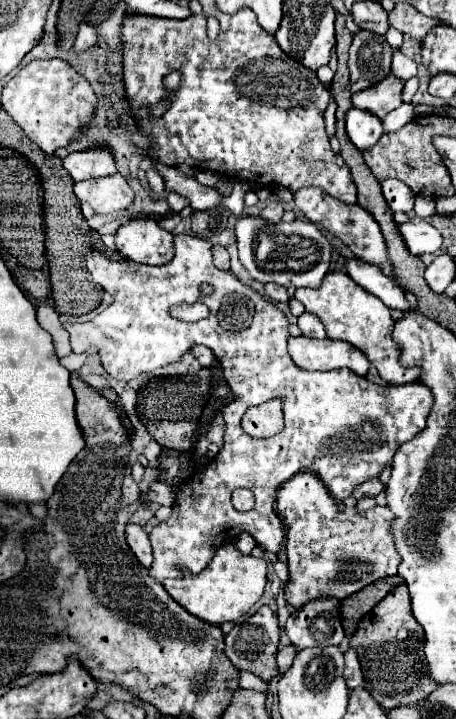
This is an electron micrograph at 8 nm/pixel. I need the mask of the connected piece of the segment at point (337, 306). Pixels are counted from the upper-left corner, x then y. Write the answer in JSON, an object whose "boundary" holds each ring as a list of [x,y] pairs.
{"boundary":[[[333,270],[325,274],[325,280],[319,288],[297,288],[295,300],[299,300],[305,306],[305,312],[317,314],[327,330],[327,338],[333,340],[345,340],[359,348],[367,360],[377,368],[379,376],[389,384],[407,384],[415,382],[419,378],[419,368],[403,368],[398,359],[401,353],[398,344],[391,338],[385,338],[385,332],[393,330],[393,318],[389,308],[377,296],[365,292],[361,286],[355,284],[353,278],[349,278],[341,270]]]}

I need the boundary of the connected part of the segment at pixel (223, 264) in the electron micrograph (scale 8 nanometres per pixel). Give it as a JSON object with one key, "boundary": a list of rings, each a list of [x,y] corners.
{"boundary":[[[214,245],[212,249],[214,265],[221,270],[230,269],[230,255],[226,248],[221,245]]]}

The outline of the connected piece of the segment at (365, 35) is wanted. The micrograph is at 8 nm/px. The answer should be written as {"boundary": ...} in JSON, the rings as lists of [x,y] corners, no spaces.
{"boundary":[[[361,30],[353,36],[349,50],[349,70],[351,70],[351,92],[359,92],[379,84],[391,72],[393,48],[383,36]]]}

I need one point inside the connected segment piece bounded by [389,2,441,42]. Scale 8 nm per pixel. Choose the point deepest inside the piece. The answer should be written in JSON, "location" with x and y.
{"location":[405,18]}

